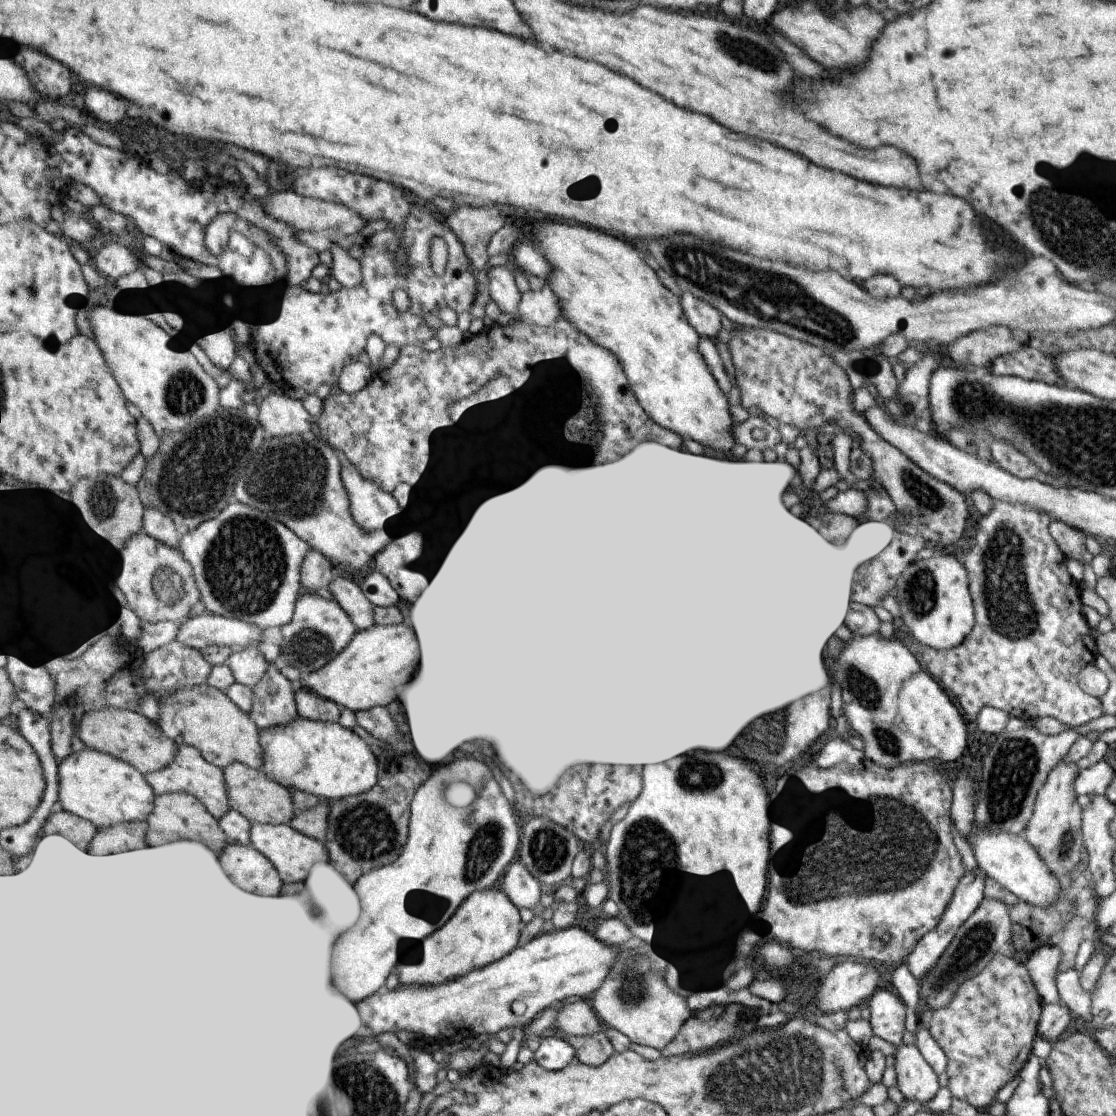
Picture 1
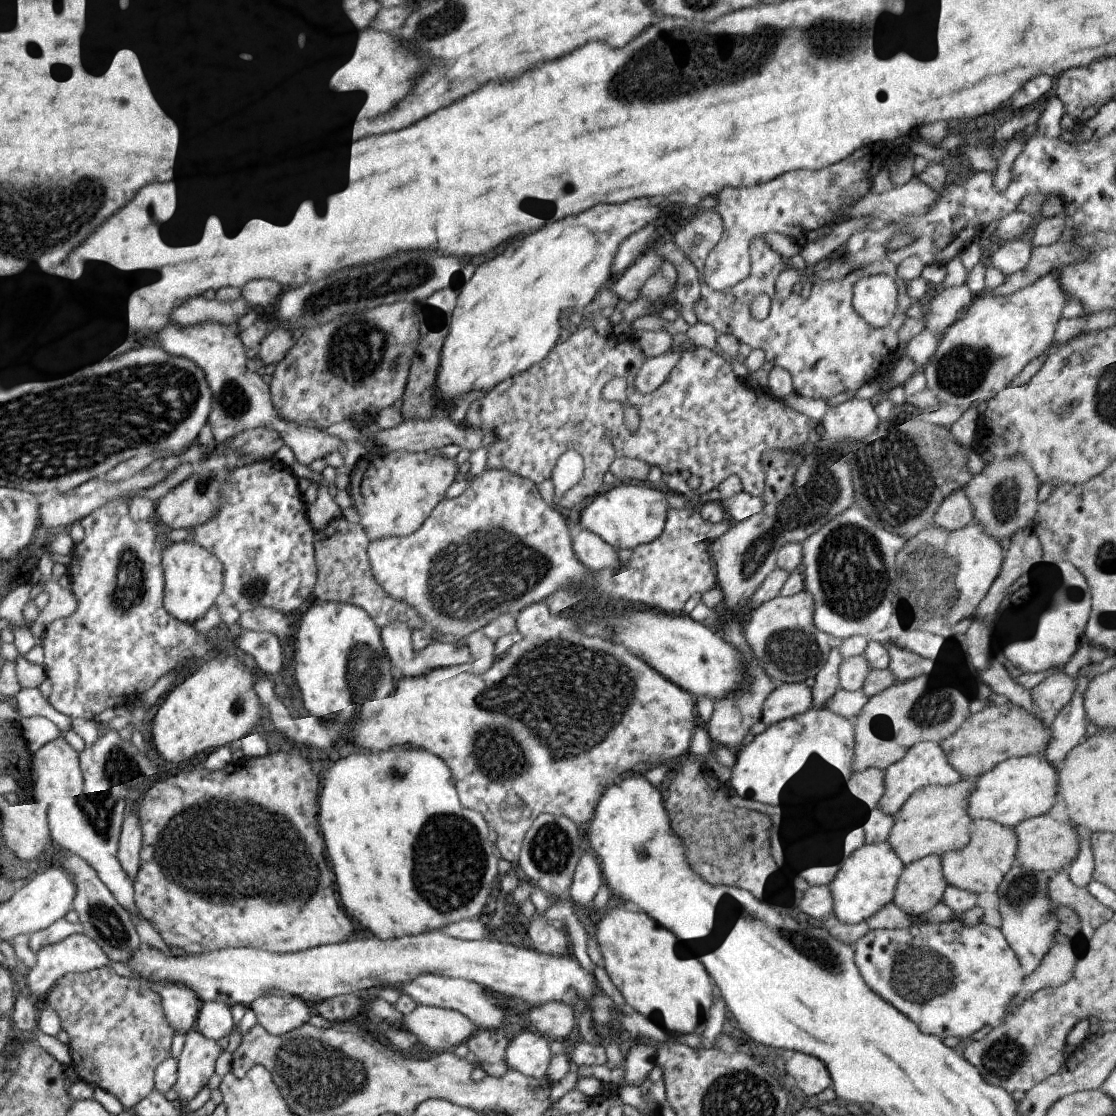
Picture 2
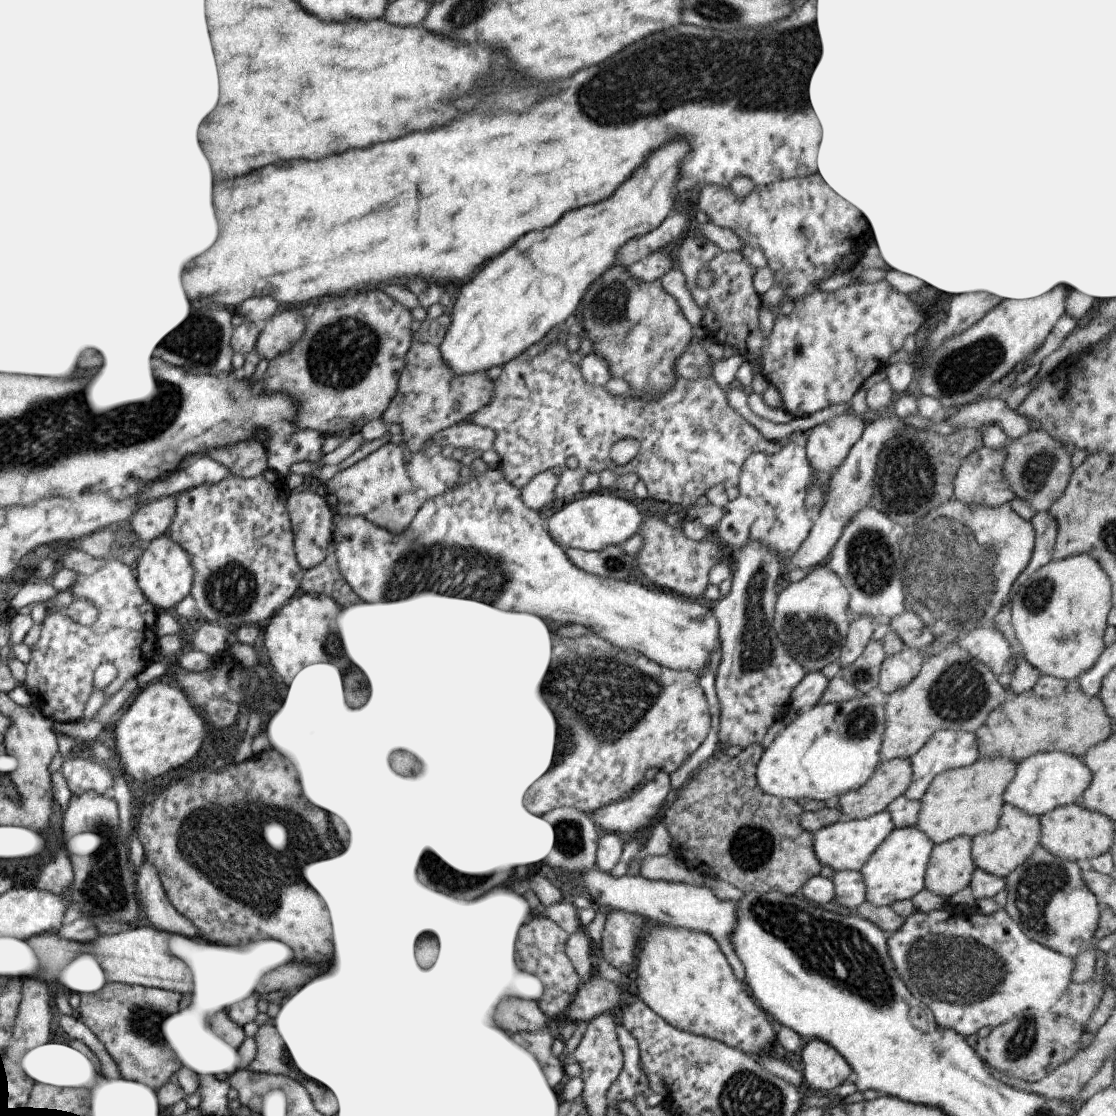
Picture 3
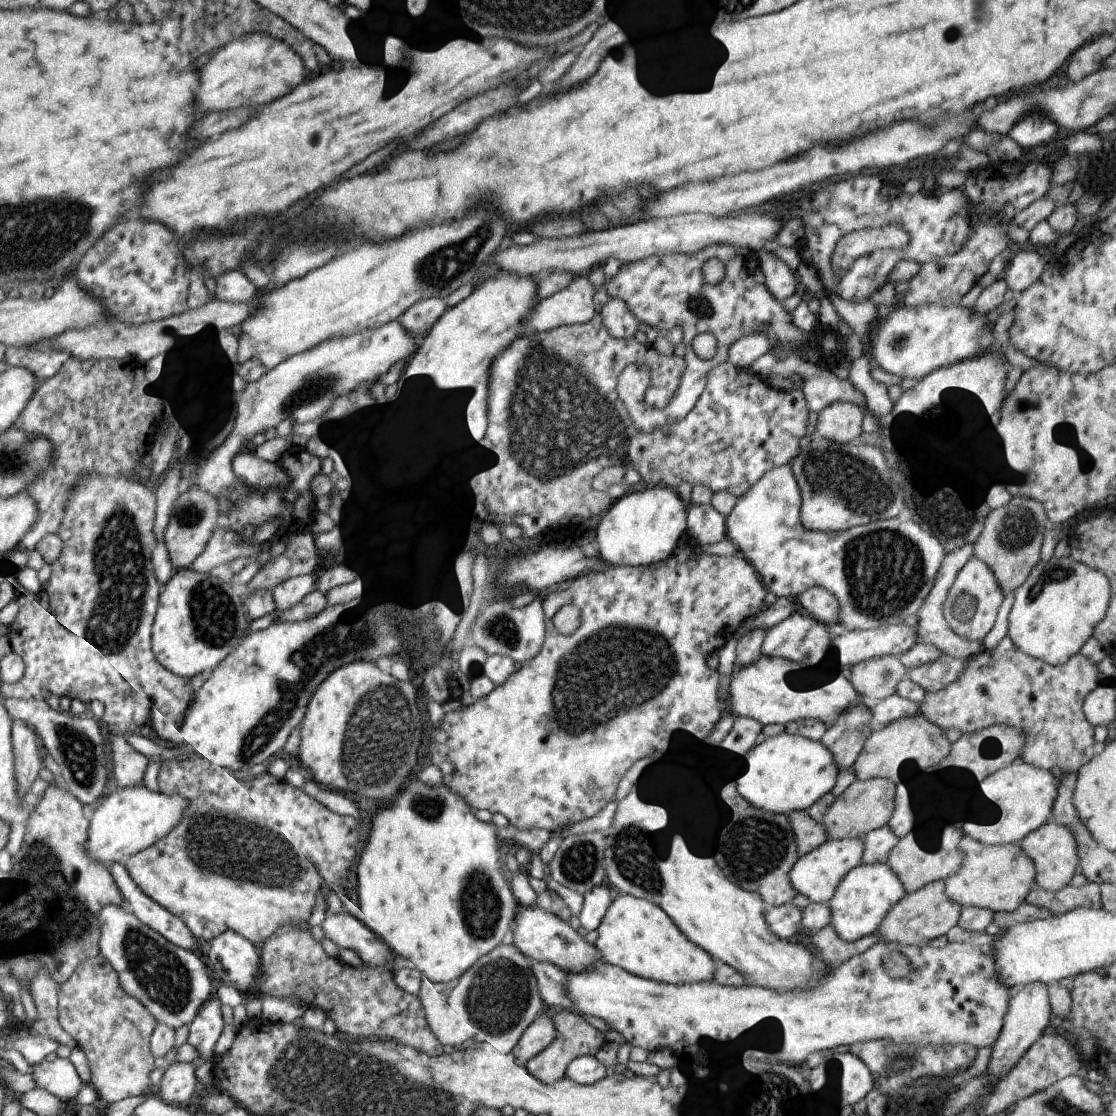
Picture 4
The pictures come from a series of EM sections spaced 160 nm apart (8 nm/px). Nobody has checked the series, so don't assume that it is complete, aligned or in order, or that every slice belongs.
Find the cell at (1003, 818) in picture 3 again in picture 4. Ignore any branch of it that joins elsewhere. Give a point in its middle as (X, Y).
(996, 877)

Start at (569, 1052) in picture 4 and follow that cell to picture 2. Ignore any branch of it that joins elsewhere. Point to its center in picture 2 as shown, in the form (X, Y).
(487, 1048)

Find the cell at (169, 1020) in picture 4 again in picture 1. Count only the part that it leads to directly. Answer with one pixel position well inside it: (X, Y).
(987, 931)

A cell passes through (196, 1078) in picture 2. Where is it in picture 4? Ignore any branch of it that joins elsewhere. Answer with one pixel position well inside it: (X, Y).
(179, 1081)

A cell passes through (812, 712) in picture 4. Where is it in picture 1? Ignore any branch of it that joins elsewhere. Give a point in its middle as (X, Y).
(377, 669)

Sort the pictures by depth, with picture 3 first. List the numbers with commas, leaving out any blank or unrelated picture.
3, 2, 1, 4

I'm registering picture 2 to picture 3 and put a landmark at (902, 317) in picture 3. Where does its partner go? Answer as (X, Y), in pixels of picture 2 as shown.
(919, 310)

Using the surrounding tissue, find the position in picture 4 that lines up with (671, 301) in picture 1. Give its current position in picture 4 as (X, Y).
(457, 313)

